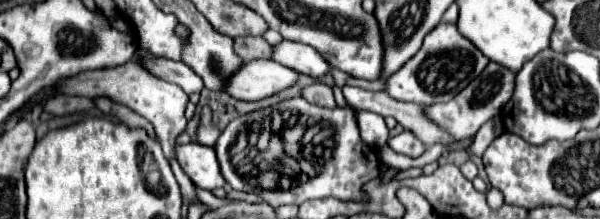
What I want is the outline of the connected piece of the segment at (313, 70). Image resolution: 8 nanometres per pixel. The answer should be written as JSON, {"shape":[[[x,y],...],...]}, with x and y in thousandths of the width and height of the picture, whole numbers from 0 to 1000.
{"shape":[[[470,183],[467,201],[453,210],[453,274],[493,329],[513,338],[520,356],[530,356],[553,320],[547,283],[523,219],[513,219],[510,201],[483,192],[483,183]]]}

